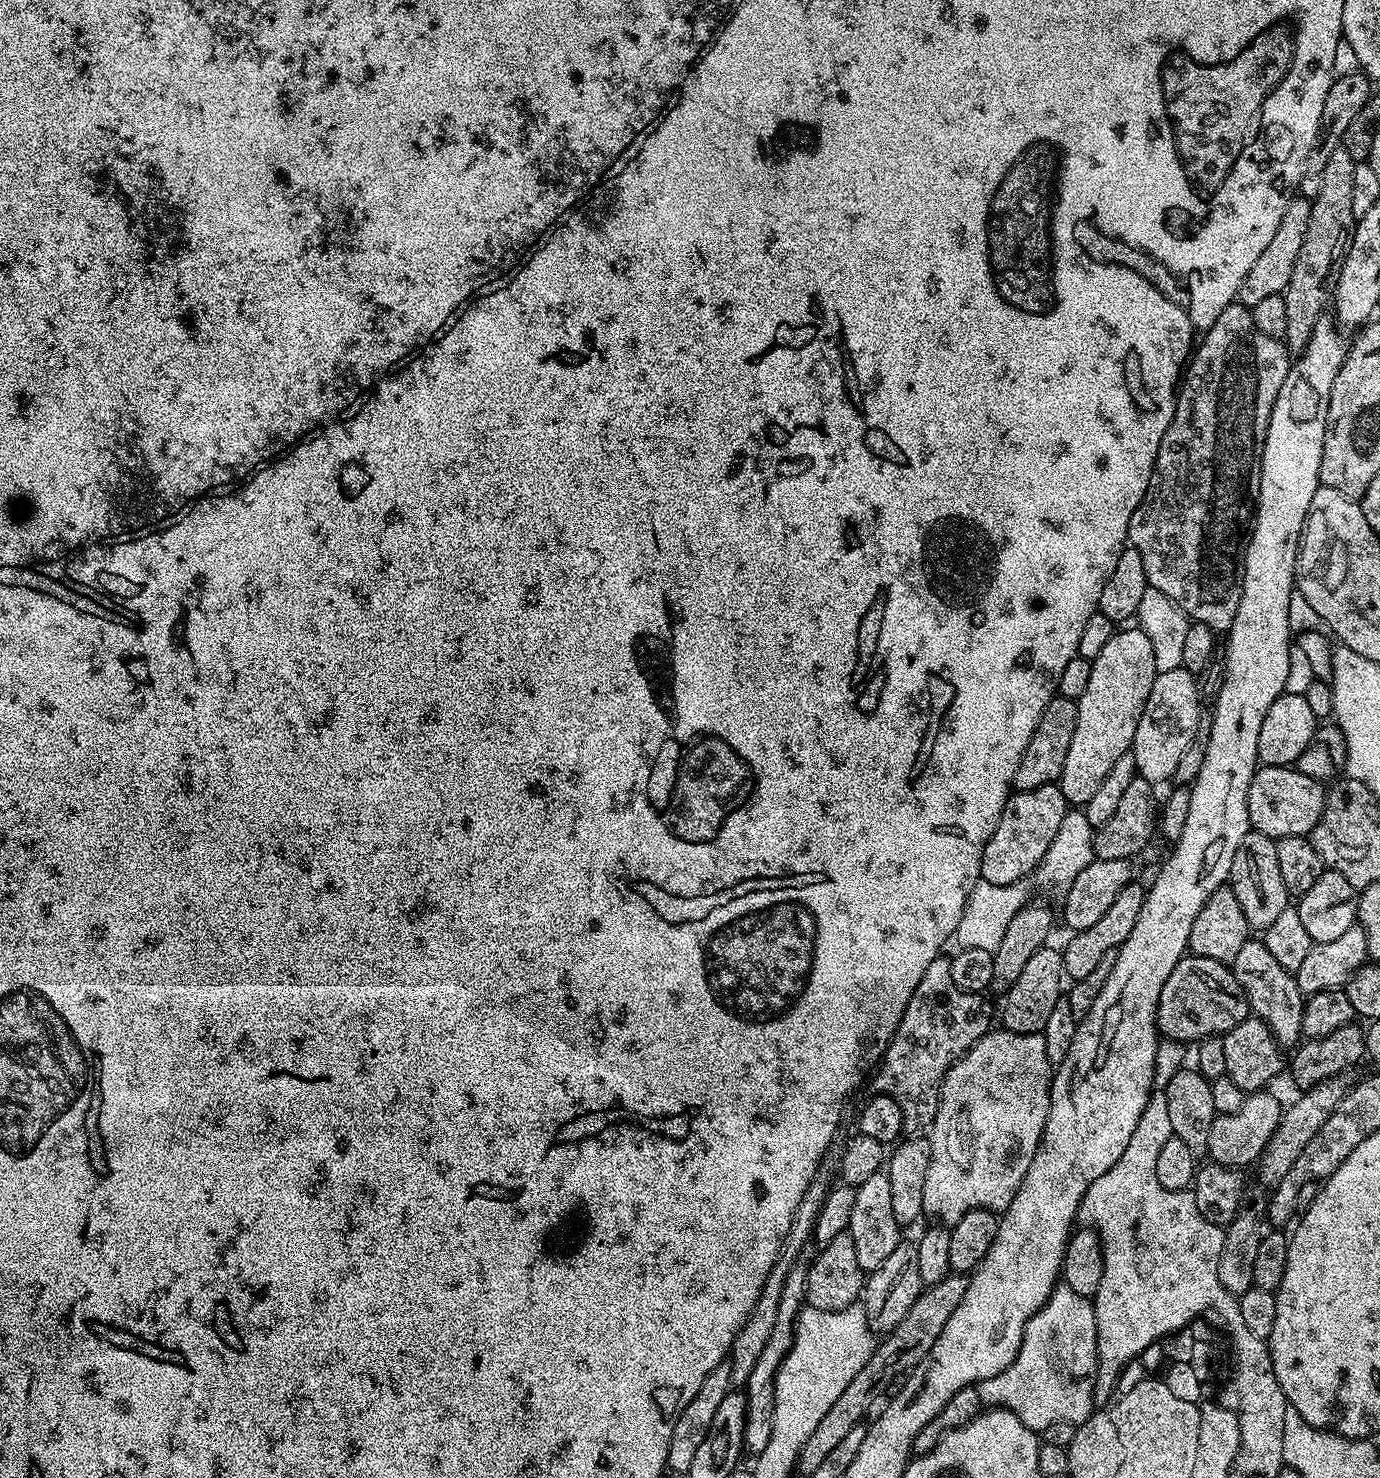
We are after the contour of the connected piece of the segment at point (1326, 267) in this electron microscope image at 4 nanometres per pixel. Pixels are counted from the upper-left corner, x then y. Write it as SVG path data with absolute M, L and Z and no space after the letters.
M1343 146L1329 154L1323 161L1322 186L1312 202L1310 226L1306 226L1306 242L1302 242L1302 251L1294 262L1294 271L1290 274L1288 289L1282 293L1286 302L1286 334L1283 339L1293 353L1299 354L1308 347L1312 331L1317 320L1321 319L1324 307L1329 307L1336 291L1338 274L1344 265L1346 254L1352 245L1356 233L1354 205L1351 192L1354 187L1354 170L1357 161Z

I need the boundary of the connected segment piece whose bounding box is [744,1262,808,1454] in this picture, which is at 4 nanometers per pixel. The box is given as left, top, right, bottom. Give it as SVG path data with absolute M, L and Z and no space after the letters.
M797 1262L789 1268L784 1276L784 1285L780 1287L780 1301L776 1311L774 1330L770 1330L770 1338L766 1338L766 1347L762 1349L762 1355L754 1365L754 1371L746 1385L746 1414L744 1448L752 1454L759 1454L766 1450L766 1442L770 1442L770 1430L774 1430L774 1386L776 1375L786 1358L786 1354L792 1349L792 1333L796 1330L796 1315L805 1307L806 1282L808 1281L808 1264Z

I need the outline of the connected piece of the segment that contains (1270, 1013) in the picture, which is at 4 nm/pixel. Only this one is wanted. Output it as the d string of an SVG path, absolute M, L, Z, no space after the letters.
M1250 938L1245 942L1242 950L1234 954L1230 967L1248 1000L1251 1015L1271 1030L1280 1045L1299 1045L1302 1040L1302 1014L1306 997L1298 990L1295 975L1275 961L1274 954L1266 950L1264 941L1260 938Z

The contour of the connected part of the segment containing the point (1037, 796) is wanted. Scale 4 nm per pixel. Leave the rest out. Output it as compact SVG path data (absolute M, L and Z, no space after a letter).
M1059 783L1038 786L1038 790L1013 791L1009 796L1006 806L1002 810L1002 818L998 818L998 826L994 826L994 834L986 842L986 850L982 854L982 866L980 878L986 882L994 882L994 886L1006 886L1007 884L1019 884L1027 881L1028 875L1049 859L1052 851L1052 843L1062 826L1062 818L1070 811L1068 799L1062 794Z

